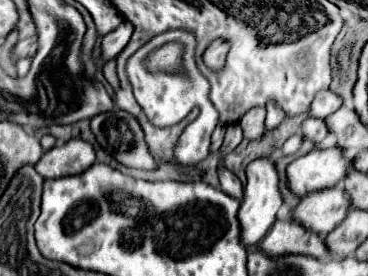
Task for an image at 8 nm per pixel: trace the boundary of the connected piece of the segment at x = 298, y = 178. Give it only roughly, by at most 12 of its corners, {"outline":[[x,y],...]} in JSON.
{"outline":[[314,148],[288,164],[286,186],[302,198],[334,188],[352,160]]}

